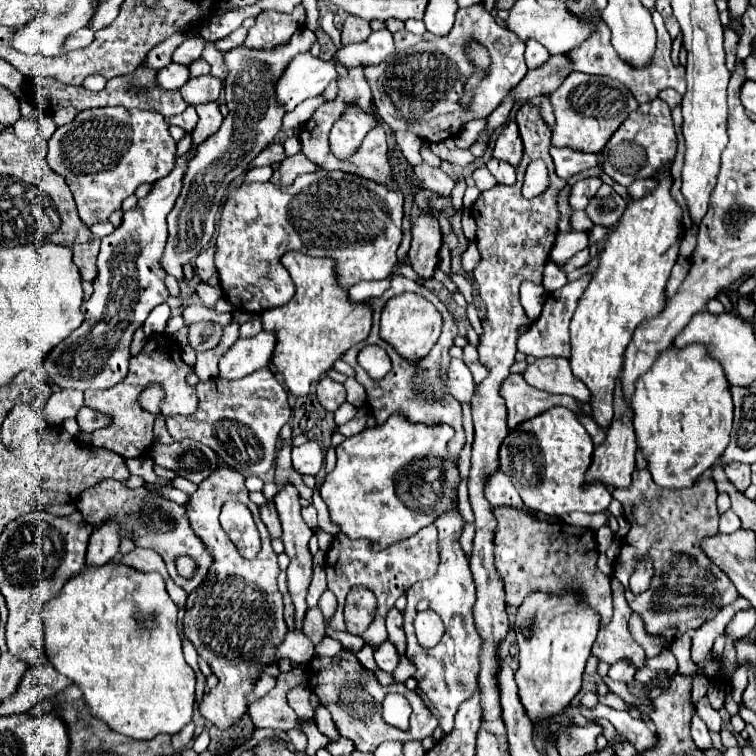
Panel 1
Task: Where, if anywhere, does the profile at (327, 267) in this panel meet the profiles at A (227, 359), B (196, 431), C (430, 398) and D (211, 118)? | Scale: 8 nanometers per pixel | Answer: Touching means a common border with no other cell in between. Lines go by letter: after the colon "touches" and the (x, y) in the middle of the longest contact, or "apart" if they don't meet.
A: touches (275, 343)
B: touches (281, 380)
C: touches (369, 331)
D: apart

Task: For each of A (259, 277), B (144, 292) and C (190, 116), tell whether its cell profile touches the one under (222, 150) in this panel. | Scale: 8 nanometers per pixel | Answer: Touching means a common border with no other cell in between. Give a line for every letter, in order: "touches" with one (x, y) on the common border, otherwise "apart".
A: touches (217, 216)
B: touches (169, 213)
C: apart

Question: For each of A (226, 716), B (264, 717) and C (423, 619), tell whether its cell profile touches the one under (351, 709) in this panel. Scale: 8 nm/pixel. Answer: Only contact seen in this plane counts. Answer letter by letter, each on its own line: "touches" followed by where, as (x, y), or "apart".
A: apart
B: touches (306, 674)
C: apart

